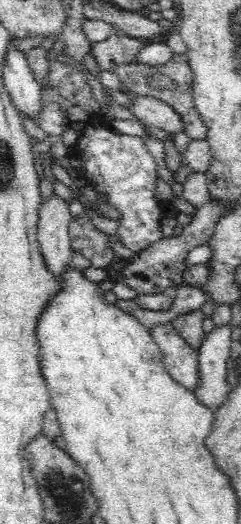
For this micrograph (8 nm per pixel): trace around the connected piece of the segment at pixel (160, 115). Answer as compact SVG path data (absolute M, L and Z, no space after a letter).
M137 96L130 99L128 108L133 117L148 127L158 127L172 136L182 131L182 120L176 111L166 103L149 96Z

